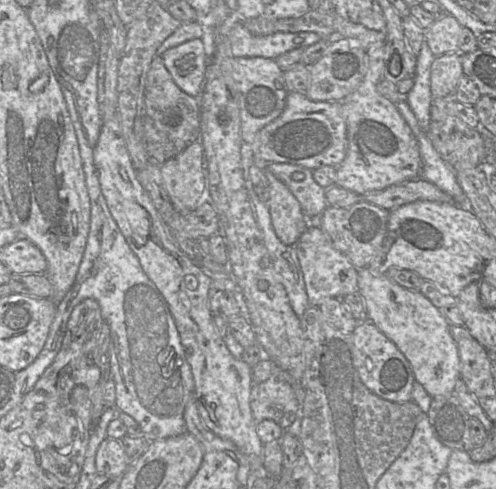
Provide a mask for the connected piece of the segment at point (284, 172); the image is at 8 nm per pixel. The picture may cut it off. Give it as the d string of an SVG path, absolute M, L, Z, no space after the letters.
M279 162L268 164L263 170L270 171L288 187L309 221L317 221L328 207L326 189L313 179L312 170Z

